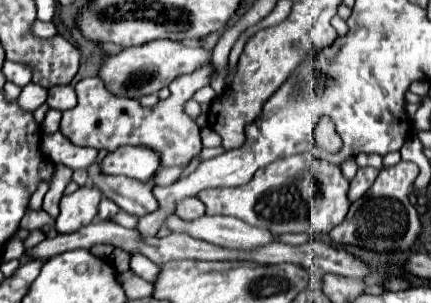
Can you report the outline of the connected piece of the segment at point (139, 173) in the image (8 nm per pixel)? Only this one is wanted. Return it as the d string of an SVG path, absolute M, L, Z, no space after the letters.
M123 146L111 154L107 154L106 150L100 150L97 161L101 162L101 174L131 176L141 182L151 180L151 176L159 168L159 156L153 150L141 146Z

